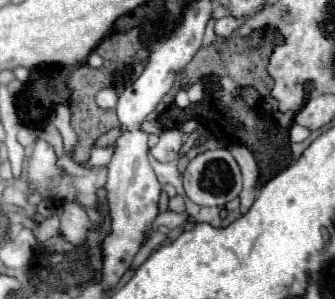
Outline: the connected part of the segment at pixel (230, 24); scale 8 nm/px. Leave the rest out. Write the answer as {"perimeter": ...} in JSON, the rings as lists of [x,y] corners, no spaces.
{"perimeter":[[[225,16],[225,18],[219,18],[215,22],[215,34],[219,38],[225,38],[225,36],[231,36],[241,24],[245,24],[249,18],[235,18],[235,16]]]}

